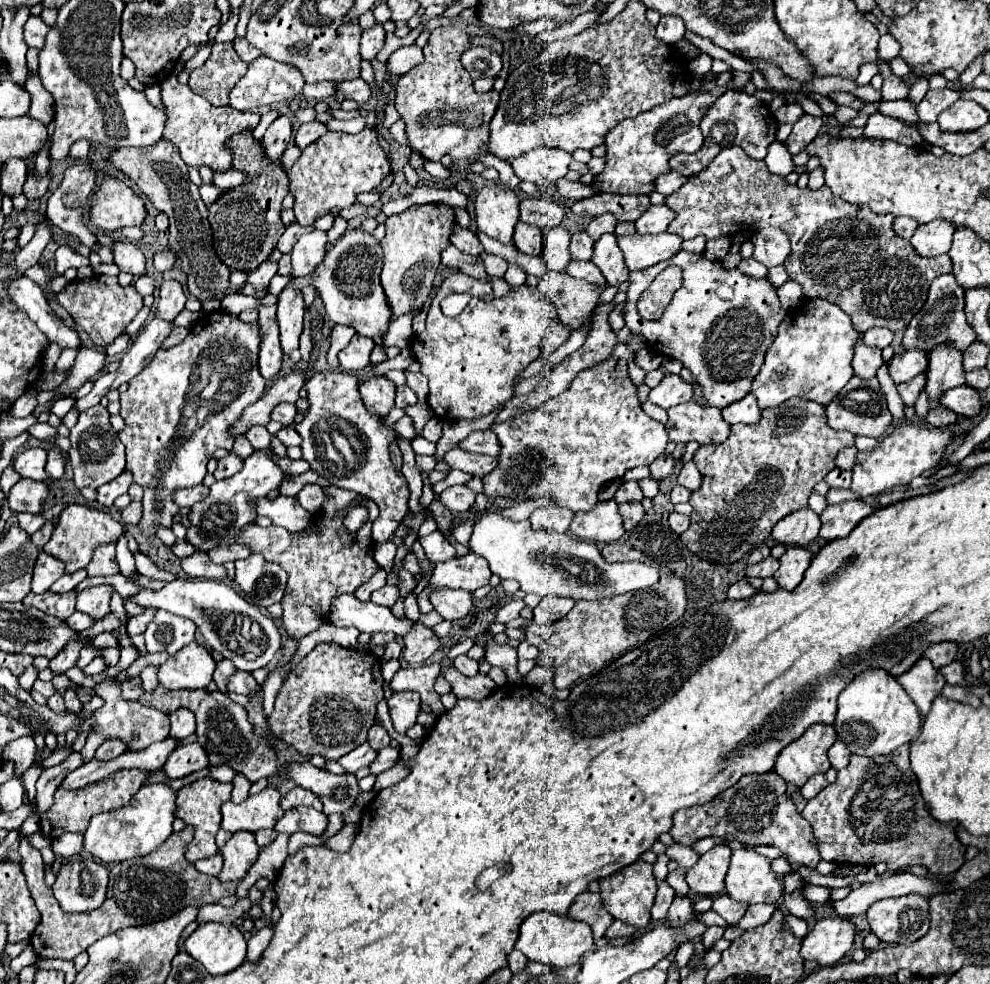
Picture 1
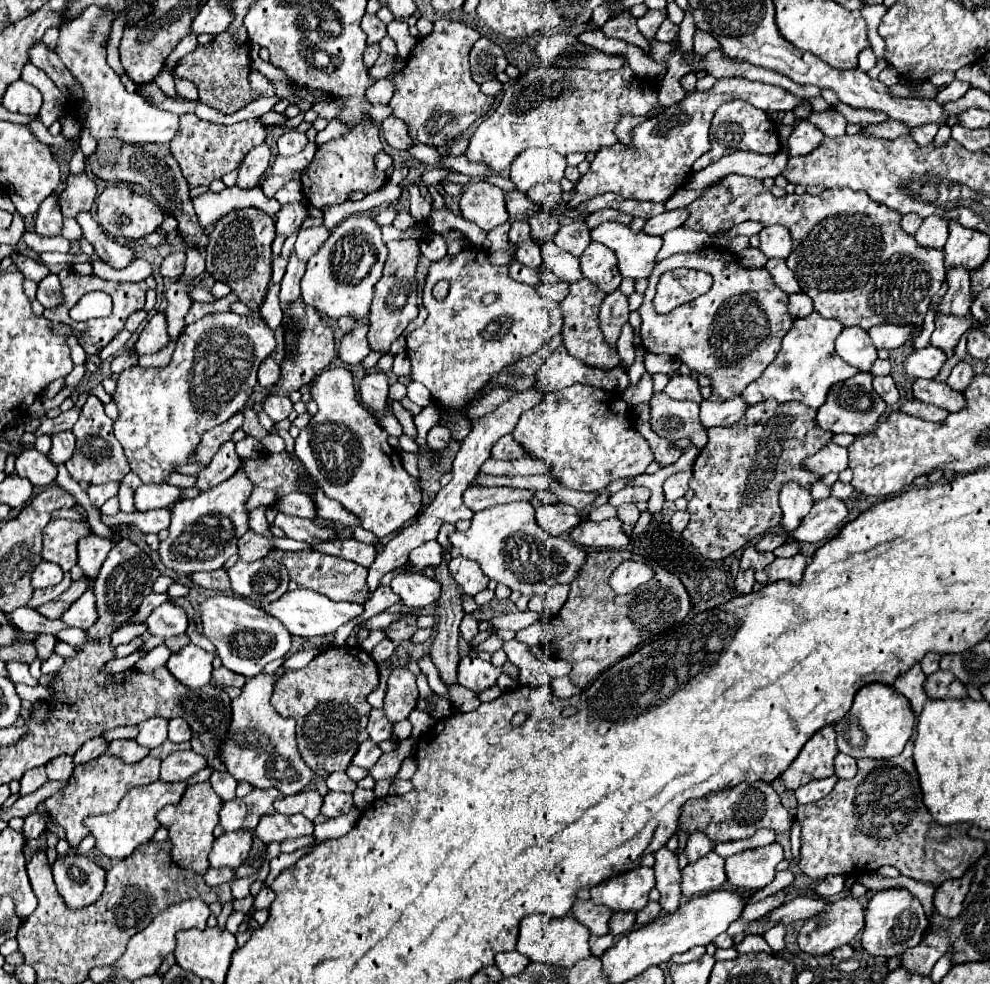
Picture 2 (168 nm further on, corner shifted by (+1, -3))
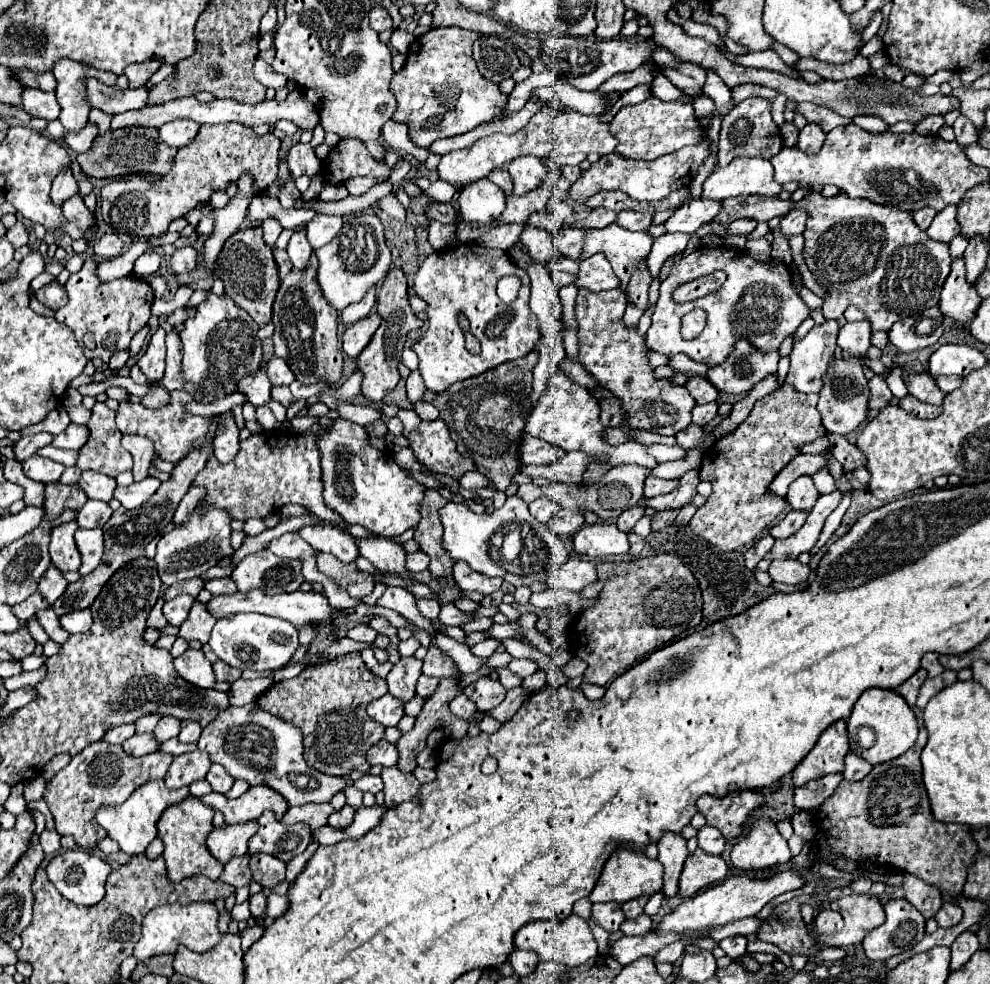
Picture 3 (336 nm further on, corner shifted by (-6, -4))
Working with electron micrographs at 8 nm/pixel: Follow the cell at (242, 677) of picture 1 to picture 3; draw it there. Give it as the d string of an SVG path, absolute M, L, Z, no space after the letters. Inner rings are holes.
M214 662L214 674L216 674L216 680L218 682L236 682L240 676L242 676L242 672L240 670L236 670L236 668L232 668L232 666L228 666L226 662Z

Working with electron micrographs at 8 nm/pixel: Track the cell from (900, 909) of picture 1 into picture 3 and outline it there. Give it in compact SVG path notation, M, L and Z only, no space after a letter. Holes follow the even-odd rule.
M894 898L884 904L886 920L862 942L870 960L888 960L912 950L926 934L926 918L906 900Z

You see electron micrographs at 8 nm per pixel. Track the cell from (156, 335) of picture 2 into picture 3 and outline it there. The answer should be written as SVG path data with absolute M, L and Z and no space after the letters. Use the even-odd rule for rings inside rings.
M158 328L150 338L150 344L148 344L144 356L138 360L138 366L146 374L148 382L156 382L164 376L164 366L166 366L164 336L166 336L166 330Z

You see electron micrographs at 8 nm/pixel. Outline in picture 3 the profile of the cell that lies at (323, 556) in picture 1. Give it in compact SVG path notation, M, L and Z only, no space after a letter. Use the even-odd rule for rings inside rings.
M318 552L316 564L322 574L334 580L340 588L344 588L354 598L364 598L374 590L374 576L368 572L360 572L354 564L344 564L332 554Z

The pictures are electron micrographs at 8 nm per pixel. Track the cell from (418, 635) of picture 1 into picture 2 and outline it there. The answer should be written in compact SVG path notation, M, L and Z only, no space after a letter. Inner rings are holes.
M403 617L403 619L397 619L395 623L391 623L387 629L385 629L385 635L387 639L391 639L393 643L401 643L401 641L409 641L411 635L417 631L417 617Z

